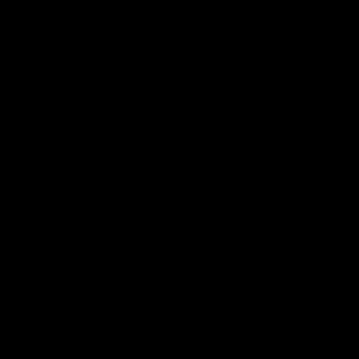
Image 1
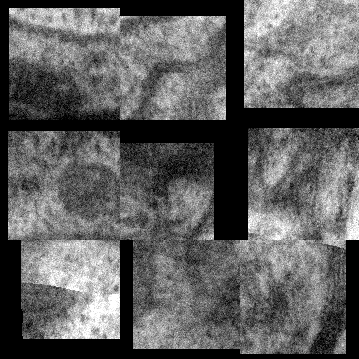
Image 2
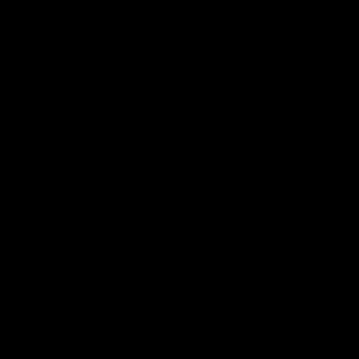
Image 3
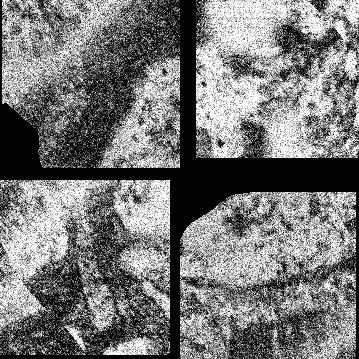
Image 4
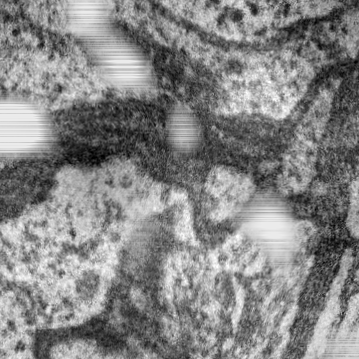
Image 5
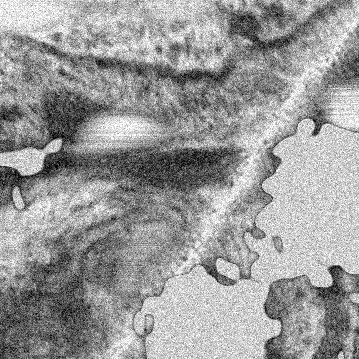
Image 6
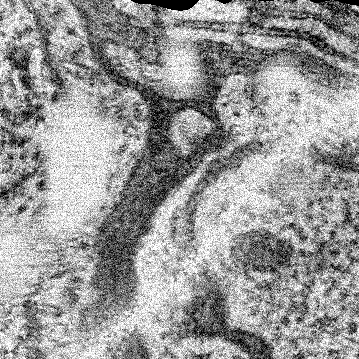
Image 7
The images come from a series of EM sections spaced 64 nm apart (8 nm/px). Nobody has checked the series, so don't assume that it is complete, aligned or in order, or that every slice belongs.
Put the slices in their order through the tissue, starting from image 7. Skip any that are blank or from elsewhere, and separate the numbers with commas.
7, 6, 2, 5, 4

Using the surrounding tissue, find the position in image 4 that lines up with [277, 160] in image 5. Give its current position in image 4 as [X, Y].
[84, 293]

